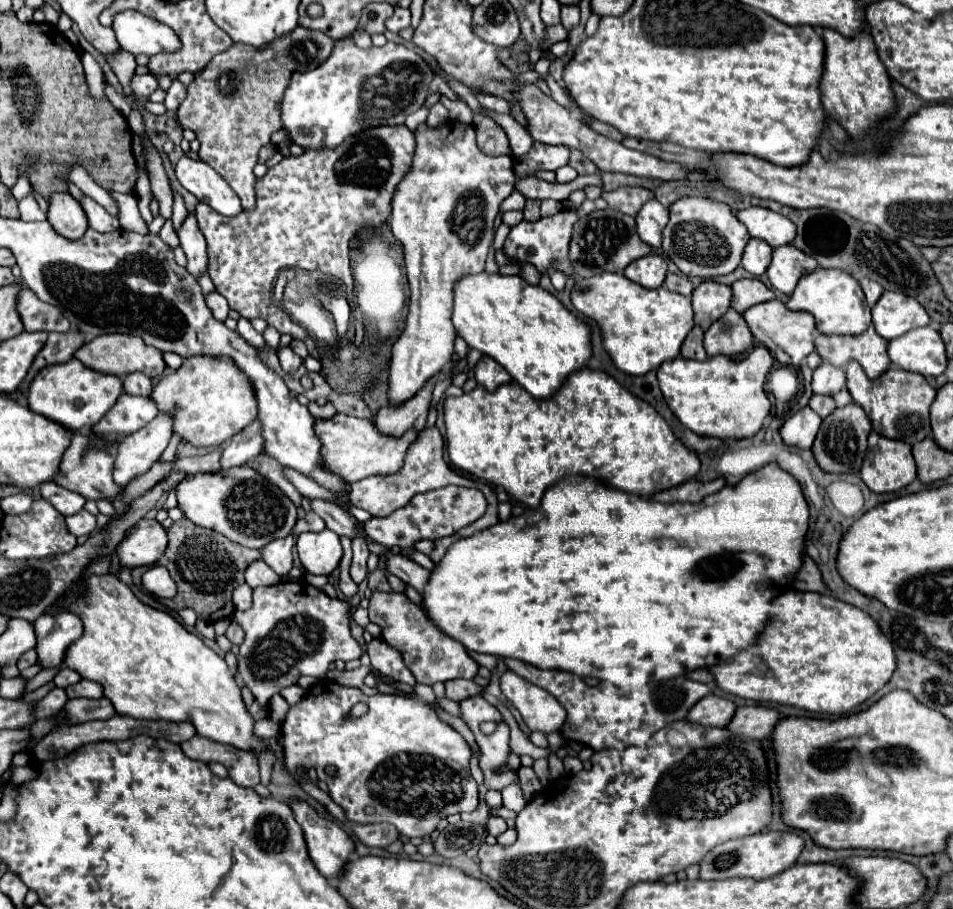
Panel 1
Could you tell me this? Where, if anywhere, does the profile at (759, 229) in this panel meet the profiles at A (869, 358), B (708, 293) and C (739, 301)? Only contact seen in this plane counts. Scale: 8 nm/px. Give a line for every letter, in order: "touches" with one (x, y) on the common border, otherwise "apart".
A: apart
B: apart
C: apart

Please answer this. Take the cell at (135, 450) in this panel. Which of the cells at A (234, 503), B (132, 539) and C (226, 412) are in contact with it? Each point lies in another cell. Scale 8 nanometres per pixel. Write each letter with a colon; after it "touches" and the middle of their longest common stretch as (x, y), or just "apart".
A: apart
B: apart
C: touches (171, 418)

